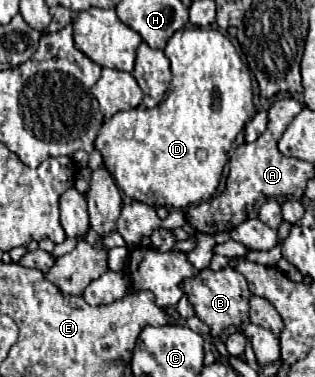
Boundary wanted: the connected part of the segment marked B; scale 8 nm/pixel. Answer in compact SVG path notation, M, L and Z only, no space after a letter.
M211 268L199 270L193 278L185 278L181 282L181 290L189 298L189 304L193 306L195 316L199 320L203 320L215 336L221 336L223 342L225 342L225 336L223 336L225 328L229 328L229 326L241 328L243 324L249 322L251 292L247 288L247 280L233 268L223 268L219 272L213 272Z

